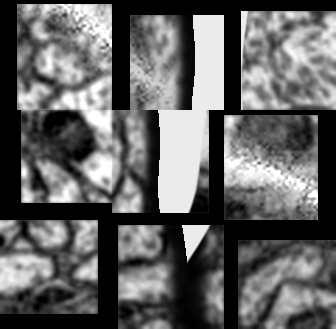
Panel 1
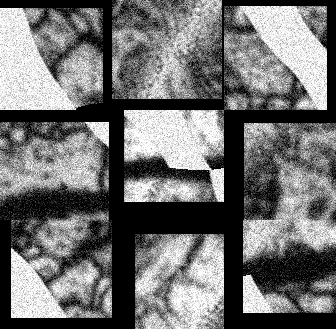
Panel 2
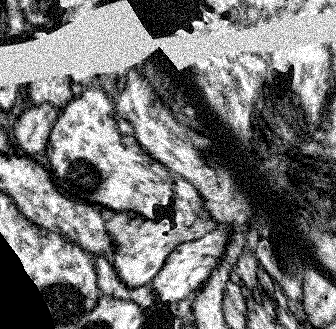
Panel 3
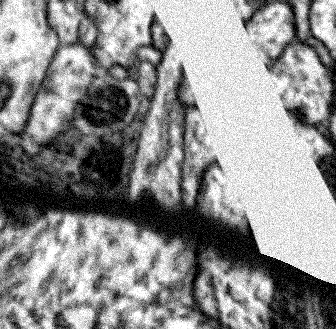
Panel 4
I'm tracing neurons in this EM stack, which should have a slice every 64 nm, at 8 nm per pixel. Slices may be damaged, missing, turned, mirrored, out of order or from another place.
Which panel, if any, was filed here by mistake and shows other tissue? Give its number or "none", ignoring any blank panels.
2

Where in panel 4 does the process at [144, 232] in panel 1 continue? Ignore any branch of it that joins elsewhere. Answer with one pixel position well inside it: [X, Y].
[299, 81]

